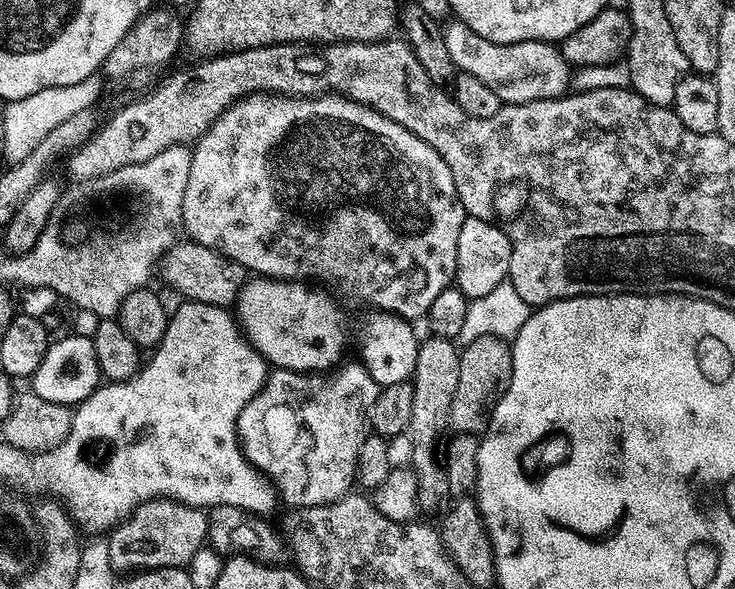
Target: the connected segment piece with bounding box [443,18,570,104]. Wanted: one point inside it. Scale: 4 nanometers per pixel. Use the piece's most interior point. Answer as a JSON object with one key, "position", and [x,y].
{"position":[531,70]}

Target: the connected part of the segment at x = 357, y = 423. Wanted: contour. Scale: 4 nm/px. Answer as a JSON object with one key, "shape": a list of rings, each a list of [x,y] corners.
{"shape":[[[360,362],[341,363],[327,374],[269,375],[236,423],[245,458],[276,485],[279,499],[290,507],[311,510],[335,504],[353,487],[368,411],[380,389]]]}

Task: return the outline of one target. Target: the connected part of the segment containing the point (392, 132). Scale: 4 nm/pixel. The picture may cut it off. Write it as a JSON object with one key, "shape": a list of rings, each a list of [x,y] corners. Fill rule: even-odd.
{"shape":[[[257,94],[257,95],[254,95],[254,96],[248,96],[248,97],[245,97],[245,98],[244,98],[244,99],[242,99],[242,100],[237,100],[237,101],[236,101],[236,103],[235,103],[235,104],[233,104],[233,105],[232,105],[232,107],[231,107],[231,108],[228,108],[228,109],[227,109],[227,111],[225,111],[225,112],[224,112],[224,113],[223,113],[223,115],[221,115],[221,116],[220,116],[220,117],[219,117],[219,119],[217,119],[217,120],[215,120],[215,122],[214,122],[214,123],[213,123],[213,124],[212,124],[212,126],[211,126],[211,128],[210,128],[210,130],[209,130],[209,131],[208,131],[208,133],[207,133],[207,134],[205,134],[205,135],[204,135],[204,136],[203,136],[203,138],[202,138],[202,139],[201,139],[201,140],[198,140],[198,141],[196,141],[196,143],[195,143],[195,145],[194,145],[194,147],[193,147],[193,148],[192,148],[192,149],[191,149],[191,151],[192,151],[192,161],[191,161],[191,162],[190,162],[190,178],[189,178],[189,182],[188,182],[188,183],[187,183],[187,185],[186,185],[186,192],[185,192],[185,198],[184,198],[184,199],[183,199],[183,201],[182,201],[182,218],[183,218],[183,219],[184,219],[184,225],[183,225],[183,231],[184,231],[184,232],[185,232],[185,233],[187,233],[187,235],[188,235],[188,236],[189,236],[189,237],[191,237],[191,239],[192,239],[192,240],[193,240],[193,241],[196,241],[196,242],[197,242],[197,243],[199,243],[199,244],[201,244],[201,245],[202,245],[202,246],[204,246],[204,247],[208,247],[208,248],[212,248],[212,249],[213,249],[213,250],[214,250],[214,251],[216,251],[216,252],[218,252],[218,253],[220,253],[220,254],[221,254],[221,255],[223,255],[223,256],[225,256],[225,257],[228,257],[228,258],[229,258],[229,259],[231,259],[231,260],[233,260],[233,261],[234,261],[234,262],[236,262],[236,263],[240,263],[240,264],[241,264],[241,265],[242,265],[242,267],[244,267],[244,268],[246,268],[246,269],[247,269],[247,271],[248,271],[248,272],[249,272],[249,273],[252,273],[252,274],[255,274],[255,275],[256,275],[256,276],[257,276],[257,277],[260,277],[260,278],[271,278],[271,279],[274,279],[274,280],[280,280],[280,281],[283,281],[283,282],[316,282],[316,281],[312,281],[312,280],[321,280],[321,282],[322,282],[322,283],[324,283],[324,284],[325,284],[325,285],[324,285],[324,284],[321,284],[321,285],[323,285],[323,287],[324,287],[324,288],[325,288],[325,289],[328,289],[328,290],[331,290],[331,291],[332,291],[332,292],[333,292],[333,293],[336,293],[336,292],[341,292],[341,294],[342,294],[342,295],[344,295],[344,296],[349,296],[349,298],[350,298],[350,299],[352,299],[352,300],[357,300],[357,302],[358,302],[358,303],[360,303],[360,304],[369,304],[369,306],[370,306],[370,307],[372,307],[372,308],[376,308],[376,309],[372,309],[372,310],[379,310],[379,311],[380,311],[380,312],[381,312],[381,313],[384,313],[384,314],[391,314],[391,315],[393,315],[393,316],[402,316],[402,317],[404,317],[404,319],[405,319],[405,320],[407,320],[407,321],[409,321],[409,322],[416,322],[416,319],[418,319],[418,318],[419,318],[419,316],[420,316],[420,319],[421,319],[421,318],[424,318],[424,317],[427,317],[427,315],[428,315],[428,311],[429,311],[429,310],[430,310],[430,306],[431,306],[431,305],[432,305],[432,303],[433,303],[433,302],[434,302],[434,298],[438,298],[438,294],[442,294],[442,290],[446,290],[446,289],[447,289],[447,288],[449,288],[449,287],[450,287],[450,285],[451,285],[451,284],[452,284],[452,283],[453,283],[453,280],[454,280],[454,277],[455,277],[455,275],[456,275],[456,251],[457,251],[457,250],[458,250],[458,230],[462,230],[462,222],[463,222],[463,221],[464,221],[464,217],[465,217],[465,215],[466,215],[466,213],[465,213],[465,210],[464,210],[464,207],[463,207],[463,206],[462,206],[462,202],[461,202],[461,201],[460,201],[460,199],[459,199],[459,198],[458,198],[458,190],[457,190],[457,189],[456,189],[456,187],[455,187],[455,186],[454,186],[454,178],[453,178],[453,177],[452,177],[452,171],[451,171],[451,170],[450,170],[450,166],[446,166],[446,162],[445,162],[445,161],[444,161],[444,158],[443,158],[443,157],[442,157],[442,156],[439,156],[439,154],[438,154],[438,153],[437,153],[437,152],[435,152],[435,151],[434,151],[434,149],[433,149],[433,148],[432,148],[432,147],[430,147],[430,145],[429,145],[429,144],[427,144],[427,143],[426,143],[426,142],[422,142],[422,138],[418,138],[418,137],[417,137],[417,136],[415,136],[415,135],[414,135],[414,134],[410,134],[410,130],[406,130],[406,129],[405,129],[405,128],[403,128],[403,127],[402,127],[402,126],[398,126],[398,122],[394,122],[394,121],[393,121],[393,120],[391,120],[391,119],[390,119],[390,118],[386,118],[386,117],[385,117],[385,116],[384,116],[384,115],[382,115],[382,114],[381,114],[381,113],[380,113],[380,112],[376,112],[376,111],[374,111],[374,110],[373,110],[373,108],[368,108],[368,107],[366,107],[366,105],[364,105],[364,104],[356,104],[356,103],[355,103],[355,102],[354,102],[354,101],[353,101],[353,100],[350,100],[350,99],[347,99],[347,98],[345,98],[345,97],[343,97],[343,96],[338,96],[338,95],[335,95],[335,94],[324,94],[324,95],[321,95],[321,96],[320,96],[320,97],[319,97],[319,98],[293,98],[293,97],[290,97],[290,96],[278,96],[278,95],[275,95],[275,94]]]}

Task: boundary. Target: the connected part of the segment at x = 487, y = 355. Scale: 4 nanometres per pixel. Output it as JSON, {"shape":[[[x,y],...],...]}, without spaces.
{"shape":[[[484,336],[463,345],[458,370],[458,390],[454,390],[454,402],[450,402],[448,422],[453,433],[471,432],[483,434],[492,421],[492,410],[510,386],[512,377],[512,350],[507,339]]]}

